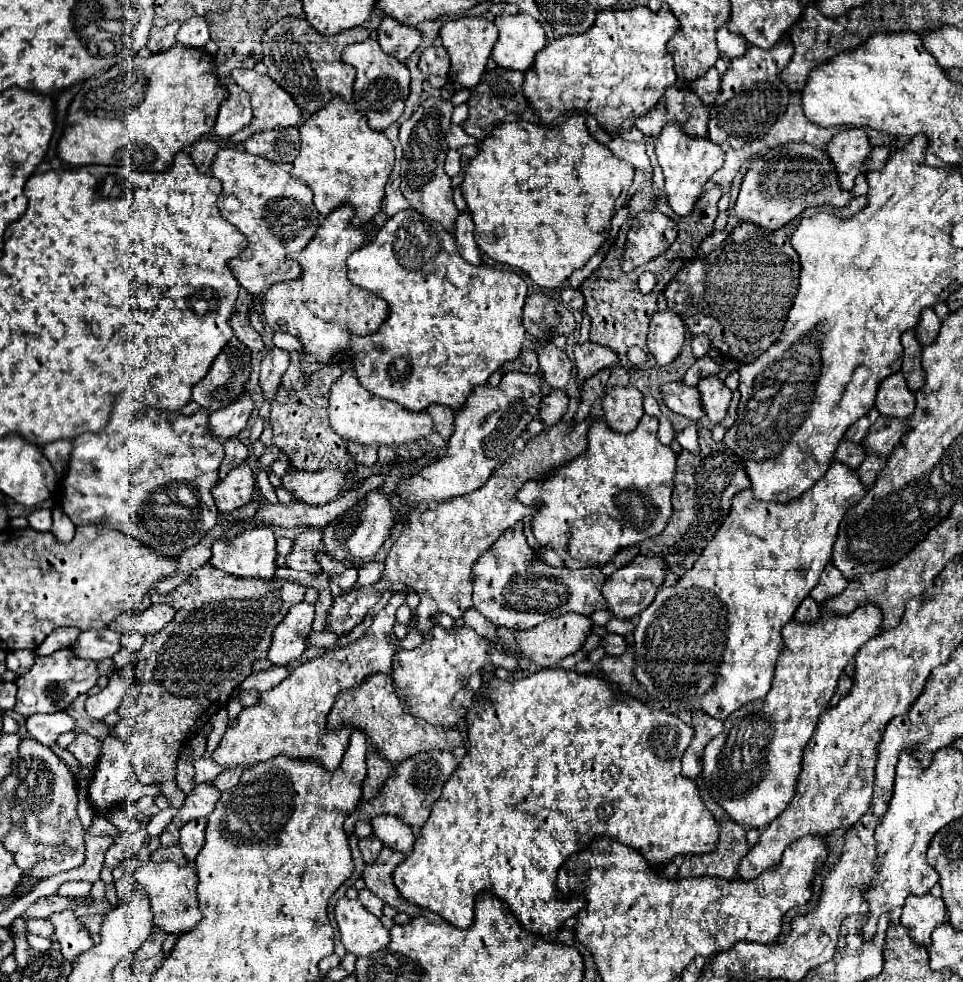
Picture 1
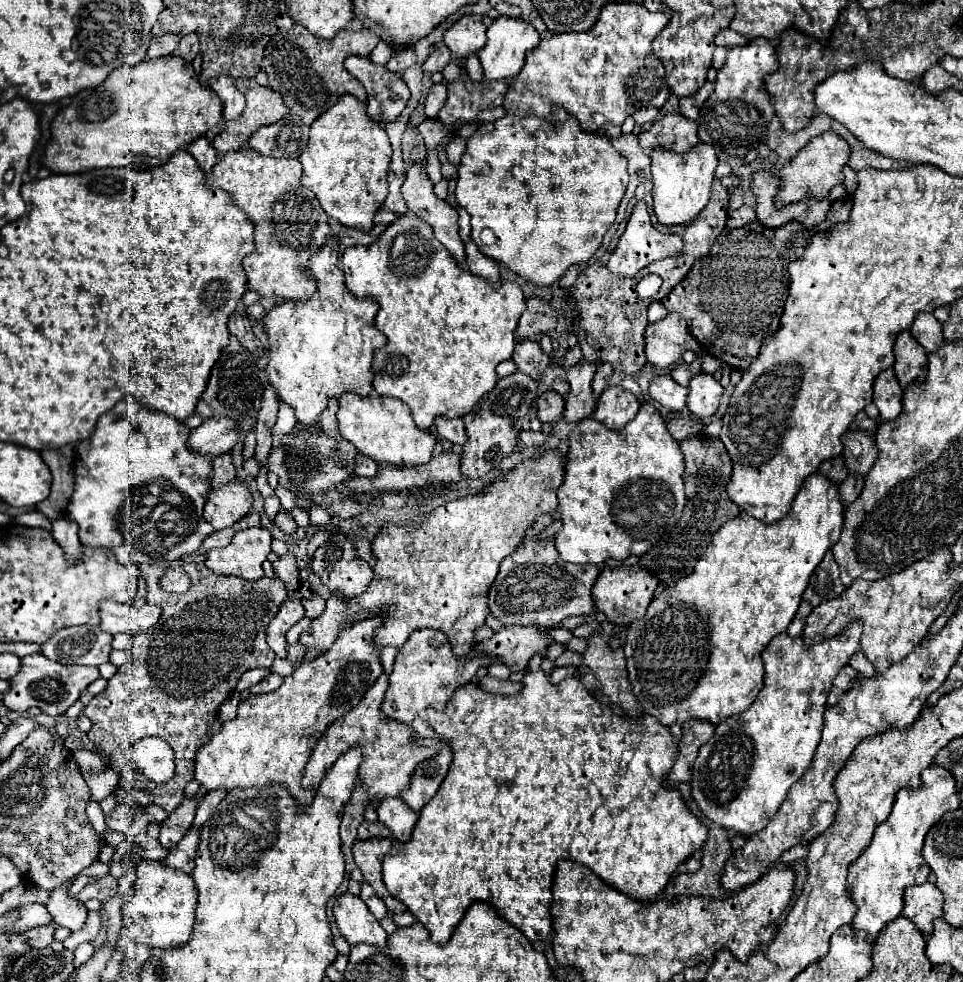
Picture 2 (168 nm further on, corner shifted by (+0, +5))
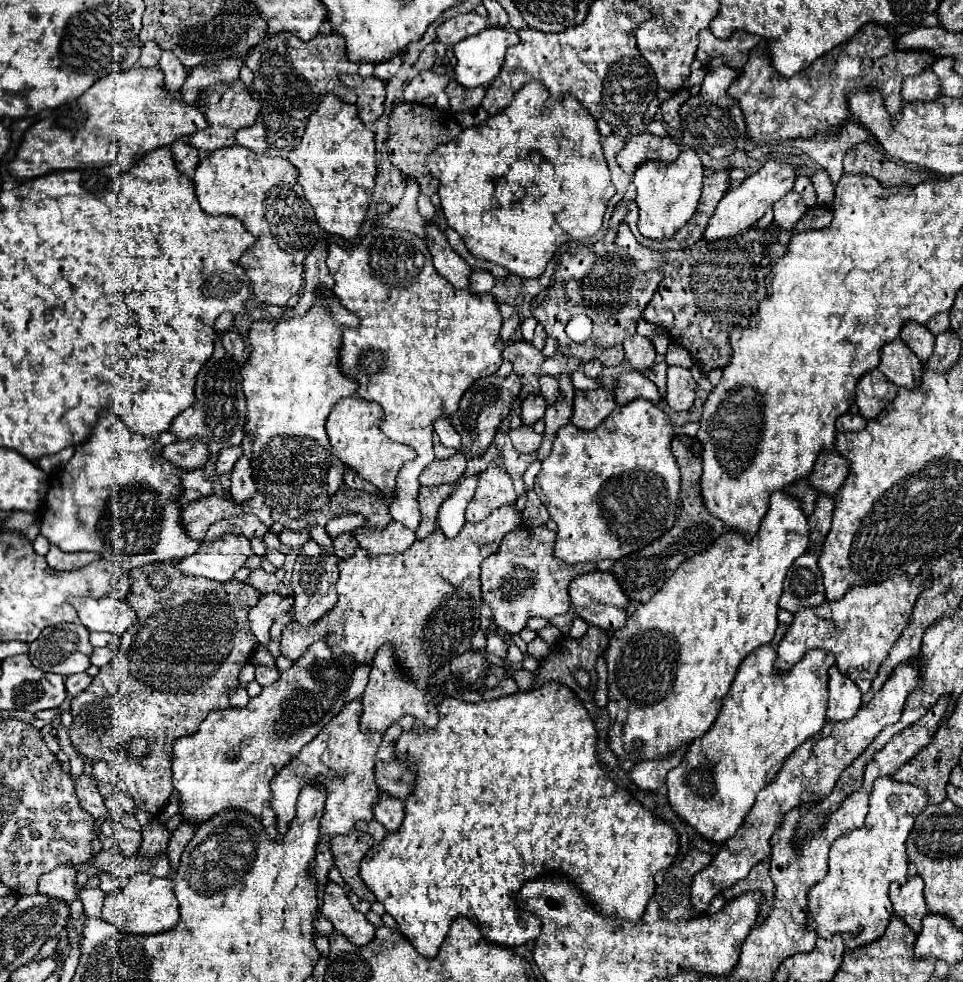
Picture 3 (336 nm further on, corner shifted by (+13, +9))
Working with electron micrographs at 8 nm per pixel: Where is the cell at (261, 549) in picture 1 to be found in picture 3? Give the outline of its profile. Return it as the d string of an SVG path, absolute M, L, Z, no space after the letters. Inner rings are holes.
M223 534L213 544L201 544L193 556L185 556L177 562L183 574L205 576L217 582L227 582L253 554L247 538L239 534Z

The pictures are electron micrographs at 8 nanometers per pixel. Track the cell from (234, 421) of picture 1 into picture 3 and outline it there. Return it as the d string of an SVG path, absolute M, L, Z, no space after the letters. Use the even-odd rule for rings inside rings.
M189 438L189 442L177 440L163 448L163 458L167 458L179 468L195 470L195 468L205 466L205 462L209 460L209 450L205 450L205 446L197 442L197 438Z

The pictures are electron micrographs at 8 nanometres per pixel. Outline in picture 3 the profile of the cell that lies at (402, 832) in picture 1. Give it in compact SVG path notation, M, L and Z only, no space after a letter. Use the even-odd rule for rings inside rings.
M383 796L381 802L373 808L373 814L375 814L375 820L387 828L387 832L395 832L395 830L399 830L401 822L405 818L405 806L397 798Z

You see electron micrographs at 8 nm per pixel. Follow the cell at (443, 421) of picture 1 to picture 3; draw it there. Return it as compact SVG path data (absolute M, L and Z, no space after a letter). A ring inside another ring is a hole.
M439 418L437 422L433 422L433 428L435 428L435 432L437 432L437 436L439 436L443 446L447 446L447 448L459 448L461 446L459 434L451 426L449 418Z

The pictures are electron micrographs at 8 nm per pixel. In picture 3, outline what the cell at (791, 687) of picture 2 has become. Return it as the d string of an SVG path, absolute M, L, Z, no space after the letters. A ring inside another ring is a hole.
M765 644L753 650L741 662L735 682L727 698L723 700L723 708L719 712L717 722L701 738L691 742L685 754L687 766L679 764L667 774L667 798L671 808L707 840L719 844L727 842L749 814L759 790L763 790L779 774L781 766L785 764L785 758L789 758L795 748L799 748L809 736L817 734L827 722L827 670L835 664L833 654L825 654L823 650L809 650L787 672L777 670L775 658L777 650L771 644Z

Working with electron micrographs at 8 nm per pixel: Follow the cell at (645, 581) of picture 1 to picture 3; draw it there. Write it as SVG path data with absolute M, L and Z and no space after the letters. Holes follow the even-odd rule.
M593 570L589 574L577 576L569 586L569 596L571 596L571 604L573 604L575 612L587 624L593 624L603 630L619 630L621 626L625 626L625 618L627 618L625 608L629 604L629 598L625 598L625 594L621 594L621 586L617 586L613 572Z

